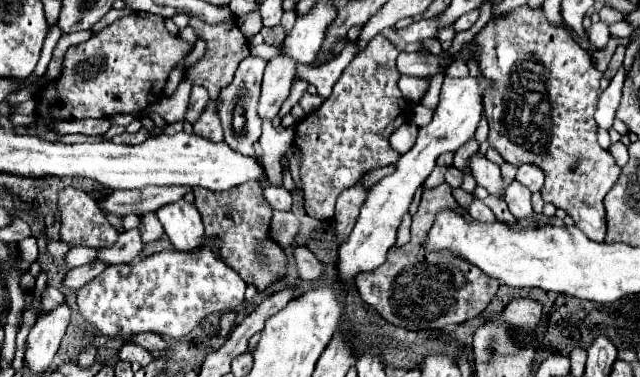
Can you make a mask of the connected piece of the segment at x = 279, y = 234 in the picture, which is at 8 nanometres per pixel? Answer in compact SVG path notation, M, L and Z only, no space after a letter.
M275 211L275 213L273 213L269 237L271 237L277 245L283 245L283 249L285 249L287 245L293 245L297 233L299 233L299 221L295 219L293 213L283 213L283 211Z

